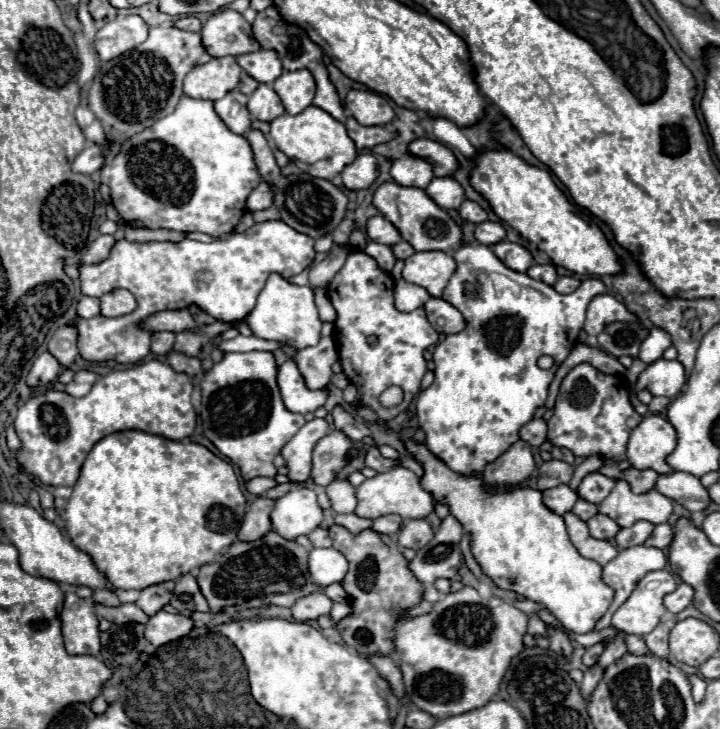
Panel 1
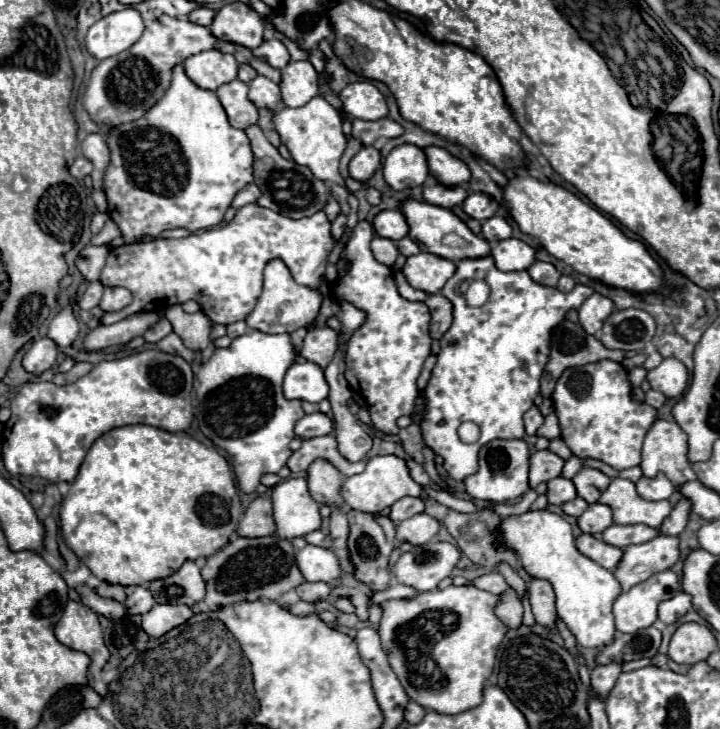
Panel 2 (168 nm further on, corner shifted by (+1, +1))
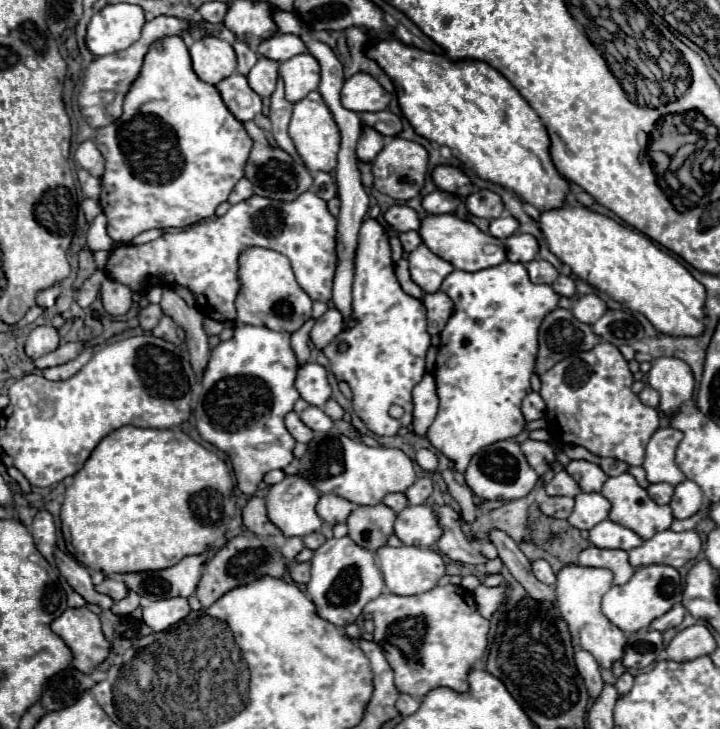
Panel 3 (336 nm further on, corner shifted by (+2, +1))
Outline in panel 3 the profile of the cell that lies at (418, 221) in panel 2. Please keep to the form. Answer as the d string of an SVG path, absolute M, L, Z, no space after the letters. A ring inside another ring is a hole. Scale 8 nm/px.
M428 215L426 219L422 219L422 227L420 227L420 237L422 241L428 245L430 251L434 251L438 257L446 259L448 263L452 263L456 269L462 271L480 271L480 269L488 269L494 265L500 265L502 261L506 261L506 247L500 239L480 231L474 223L458 219L456 215ZM488 243L496 243L498 251L494 255L486 255L484 247Z

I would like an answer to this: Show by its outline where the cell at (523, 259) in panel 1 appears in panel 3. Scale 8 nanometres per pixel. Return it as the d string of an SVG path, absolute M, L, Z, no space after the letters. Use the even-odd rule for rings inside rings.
M518 233L518 235L508 237L504 243L506 243L506 251L508 251L510 261L528 263L538 257L538 241L534 235Z

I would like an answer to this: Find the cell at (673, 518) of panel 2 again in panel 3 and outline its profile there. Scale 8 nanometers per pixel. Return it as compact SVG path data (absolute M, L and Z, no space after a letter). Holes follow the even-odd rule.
M686 479L684 483L676 485L674 499L670 501L670 507L676 519L692 517L696 511L700 511L702 505L704 505L704 495L696 483Z

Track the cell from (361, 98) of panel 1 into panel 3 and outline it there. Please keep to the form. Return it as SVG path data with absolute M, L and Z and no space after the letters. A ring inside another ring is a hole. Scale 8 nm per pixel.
M356 73L344 81L342 105L350 111L382 111L390 103L390 93L370 75Z

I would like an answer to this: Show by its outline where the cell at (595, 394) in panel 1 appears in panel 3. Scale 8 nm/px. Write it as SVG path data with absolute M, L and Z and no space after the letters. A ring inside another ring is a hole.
M612 343L574 353L540 375L540 395L546 401L546 429L562 445L582 445L600 457L640 465L644 449L658 429L658 411L640 403L632 393L628 361Z

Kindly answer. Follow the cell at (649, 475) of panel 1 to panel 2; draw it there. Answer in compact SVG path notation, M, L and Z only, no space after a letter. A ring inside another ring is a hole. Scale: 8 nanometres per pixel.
M657 475L657 477L641 477L637 483L637 493L643 499L651 499L651 501L659 501L659 499L669 499L671 493L675 491L675 485L665 477L665 475Z

